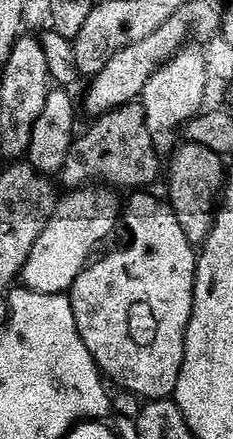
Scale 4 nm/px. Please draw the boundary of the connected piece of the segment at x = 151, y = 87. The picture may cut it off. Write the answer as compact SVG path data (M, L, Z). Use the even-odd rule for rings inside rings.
M183 48L166 65L154 73L144 88L140 105L148 120L148 132L159 155L173 155L180 142L180 131L203 113L204 94L208 84L205 75L204 54L201 49Z

